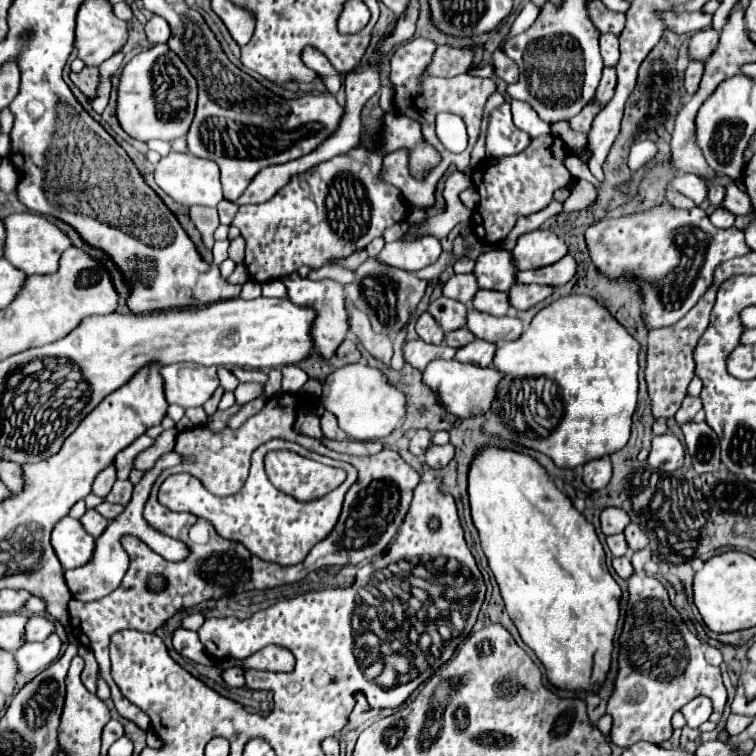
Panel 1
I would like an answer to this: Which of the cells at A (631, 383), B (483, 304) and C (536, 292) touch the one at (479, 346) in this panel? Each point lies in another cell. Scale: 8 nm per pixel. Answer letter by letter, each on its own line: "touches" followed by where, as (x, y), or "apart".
A: touches (494, 355)
B: apart
C: apart

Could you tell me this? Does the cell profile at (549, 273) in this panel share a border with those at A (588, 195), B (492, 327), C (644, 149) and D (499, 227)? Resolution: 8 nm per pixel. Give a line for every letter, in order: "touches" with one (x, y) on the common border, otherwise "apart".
A: apart
B: apart
C: apart
D: apart

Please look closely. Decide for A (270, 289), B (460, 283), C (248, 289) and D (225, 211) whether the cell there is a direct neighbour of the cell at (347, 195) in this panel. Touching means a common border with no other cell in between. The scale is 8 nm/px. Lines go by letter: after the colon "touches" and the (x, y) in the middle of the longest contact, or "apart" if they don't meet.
A: touches (271, 279)
B: apart
C: touches (256, 281)
D: touches (234, 215)

